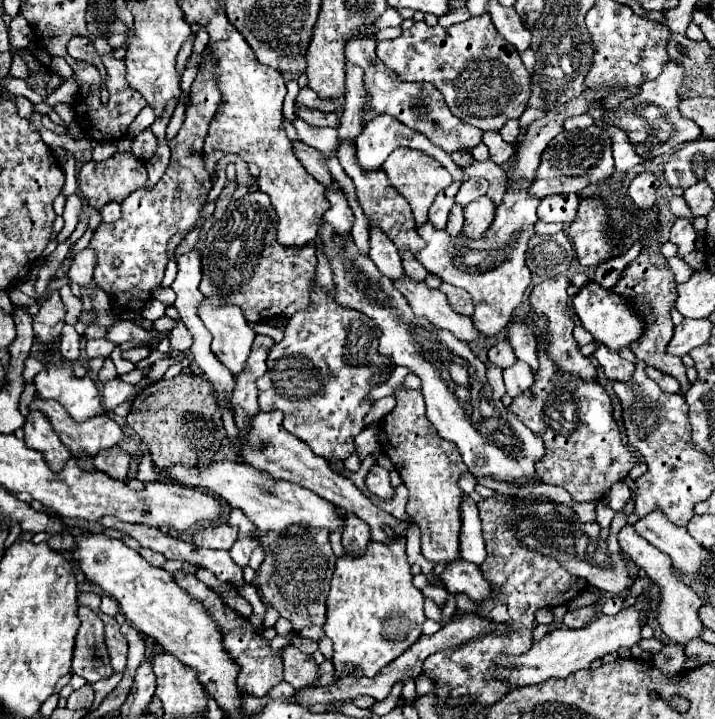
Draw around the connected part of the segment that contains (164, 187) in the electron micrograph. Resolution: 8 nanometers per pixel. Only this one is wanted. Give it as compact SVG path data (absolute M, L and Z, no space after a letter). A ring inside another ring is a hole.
M206 60L204 68L196 76L192 84L192 104L186 110L186 122L178 130L178 134L168 142L172 150L170 166L162 180L152 190L136 190L132 192L120 206L122 218L112 224L100 224L90 242L90 248L98 256L98 266L94 270L94 280L104 288L114 306L128 310L142 310L148 298L152 296L152 288L160 286L164 278L164 270L168 264L166 246L168 240L186 228L192 228L200 216L200 210L206 202L206 196L212 188L212 180L204 168L204 162L196 152L204 148L204 136L208 132L208 124L216 114L220 104L220 90L216 86L216 76L212 74L214 64ZM114 258L120 258L120 266L114 268Z

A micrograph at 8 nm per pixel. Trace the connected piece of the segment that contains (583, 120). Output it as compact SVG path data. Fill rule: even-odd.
M580 114L580 116L572 116L572 118L568 118L568 120L564 122L564 130L574 130L574 128L588 128L588 126L592 126L592 124L594 124L592 116L588 116L588 114Z

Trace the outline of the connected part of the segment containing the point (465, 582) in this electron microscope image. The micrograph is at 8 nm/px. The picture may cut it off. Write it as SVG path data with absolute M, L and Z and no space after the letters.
M460 560L460 564L448 564L442 580L450 594L464 592L472 600L486 600L492 592L492 586L484 580L480 568L464 560Z

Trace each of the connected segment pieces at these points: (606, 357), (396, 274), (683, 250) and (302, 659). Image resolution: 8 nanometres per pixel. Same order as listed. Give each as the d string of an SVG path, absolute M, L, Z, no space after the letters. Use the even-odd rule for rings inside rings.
M598 344L596 346L596 350L594 350L594 354L592 354L596 360L598 360L598 364L602 366L602 370L604 370L604 374L606 374L606 378L610 378L610 380L630 380L630 376L632 376L632 372L634 372L634 364L632 362L628 362L628 360L624 360L624 358L620 358L616 352L612 352L608 346L604 346L604 344Z
M368 228L368 232L370 232L368 256L372 258L372 262L390 280L402 278L404 270L402 270L402 260L400 260L398 248L392 244L392 240L388 240L388 236L384 236L384 232L380 232L380 228Z
M676 218L672 230L670 230L670 242L678 244L678 256L684 258L688 252L694 250L696 230L692 228L692 222L688 218Z
M290 646L290 648L282 650L282 658L284 658L284 680L288 684L292 684L294 690L318 686L320 672L318 672L318 664L314 662L312 656Z

